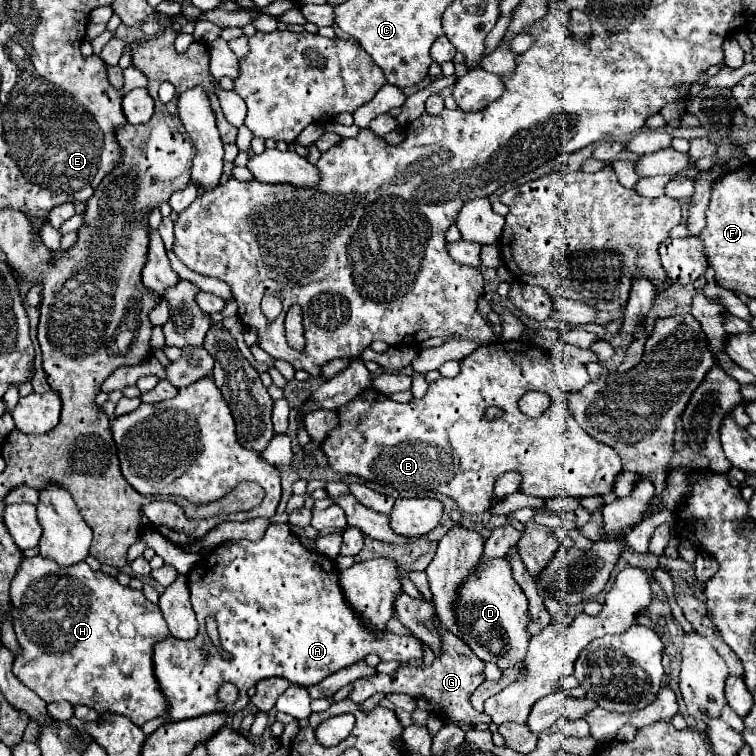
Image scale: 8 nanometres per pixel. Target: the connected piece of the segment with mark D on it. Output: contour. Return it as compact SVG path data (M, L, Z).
M492 559L478 577L474 573L468 577L468 581L458 591L456 615L464 641L482 661L492 661L500 669L524 669L530 643L528 625L532 617L528 611L528 599L514 581L510 563L506 559Z

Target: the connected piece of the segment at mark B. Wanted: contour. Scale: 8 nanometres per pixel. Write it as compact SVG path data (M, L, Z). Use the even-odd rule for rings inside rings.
M498 341L478 347L464 357L460 373L452 379L440 377L430 383L428 393L422 399L410 403L396 403L376 389L364 389L356 399L338 409L338 425L322 441L322 453L328 465L338 475L356 475L364 481L378 483L396 491L434 491L450 495L458 507L466 513L484 513L490 509L494 483L500 475L516 471L522 475L522 491L536 491L532 497L594 497L614 491L614 481L622 471L620 457L612 447L592 439L568 411L568 403L556 387L556 375L550 369L546 353L526 341ZM526 391L542 391L550 395L550 407L536 419L524 415L518 409L518 399ZM486 407L504 409L504 417L498 421L486 421Z

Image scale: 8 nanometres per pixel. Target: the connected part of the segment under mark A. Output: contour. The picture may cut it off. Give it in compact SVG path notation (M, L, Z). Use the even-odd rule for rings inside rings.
M270 523L264 537L258 541L240 539L220 543L192 567L192 571L188 573L188 587L196 619L200 623L198 635L190 641L168 637L166 641L154 645L156 679L170 703L168 717L172 721L210 713L240 713L250 701L250 698L245 698L246 691L266 677L284 677L290 683L310 687L314 683L320 683L320 679L326 679L328 675L340 671L342 667L350 667L352 663L362 661L370 653L376 653L382 661L400 663L424 657L424 645L418 637L394 635L386 629L372 631L368 625L364 625L362 617L348 605L344 597L336 563L316 551L304 549L298 537L290 533L286 523ZM208 617L214 617L218 623L220 647L214 647L212 639L206 633ZM220 649L228 651L232 657L224 659ZM202 651L208 653L208 659L202 657ZM222 681L230 681L238 687L239 695L234 705L224 705L218 701L216 691Z

